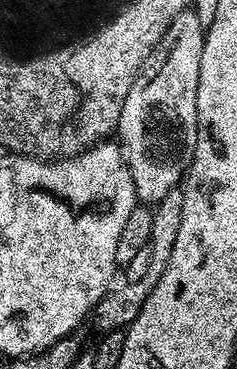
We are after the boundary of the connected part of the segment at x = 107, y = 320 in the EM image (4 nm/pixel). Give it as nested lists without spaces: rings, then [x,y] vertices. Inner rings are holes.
[[[182,187],[169,190],[165,198],[161,198],[158,204],[154,205],[152,211],[152,234],[149,243],[151,257],[149,258],[149,272],[145,278],[127,280],[123,285],[112,287],[110,292],[106,292],[101,298],[101,302],[95,307],[93,321],[101,331],[107,332],[110,328],[126,326],[134,322],[137,314],[141,314],[141,306],[145,306],[145,298],[153,294],[153,287],[161,280],[165,272],[165,266],[169,262],[169,254],[173,254],[173,242],[177,242],[177,229],[181,226],[181,204],[183,202]]]

